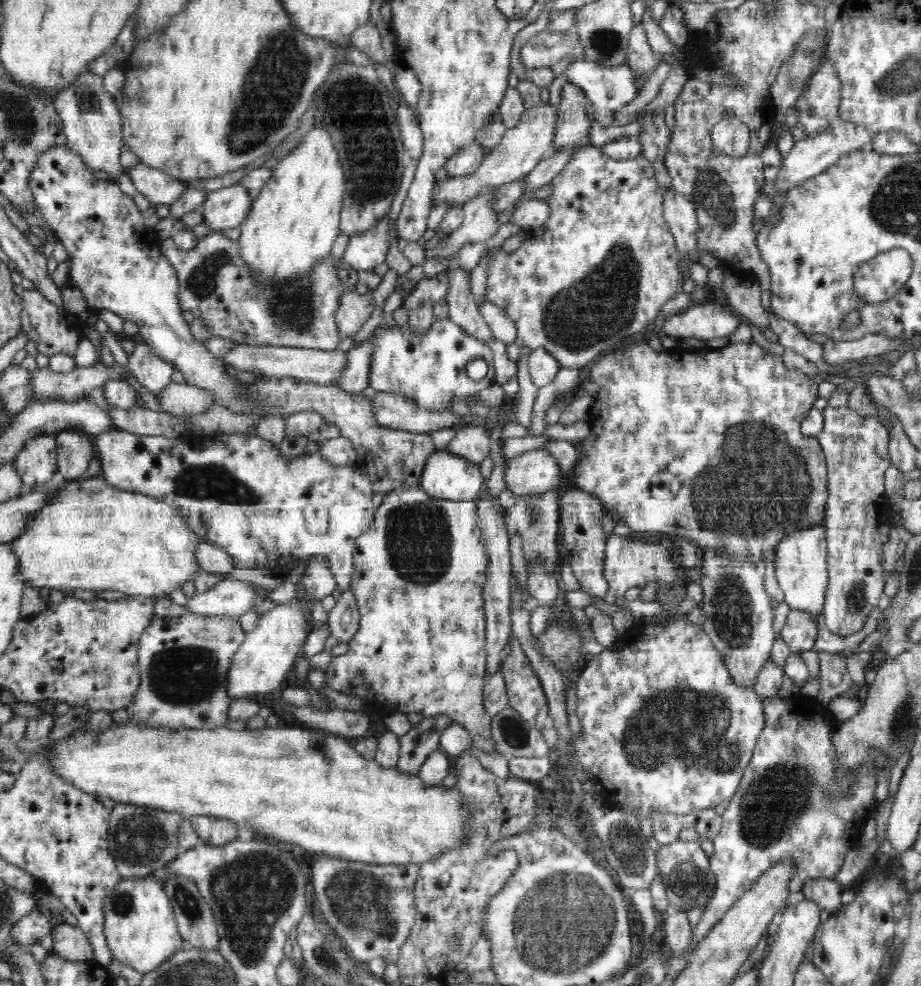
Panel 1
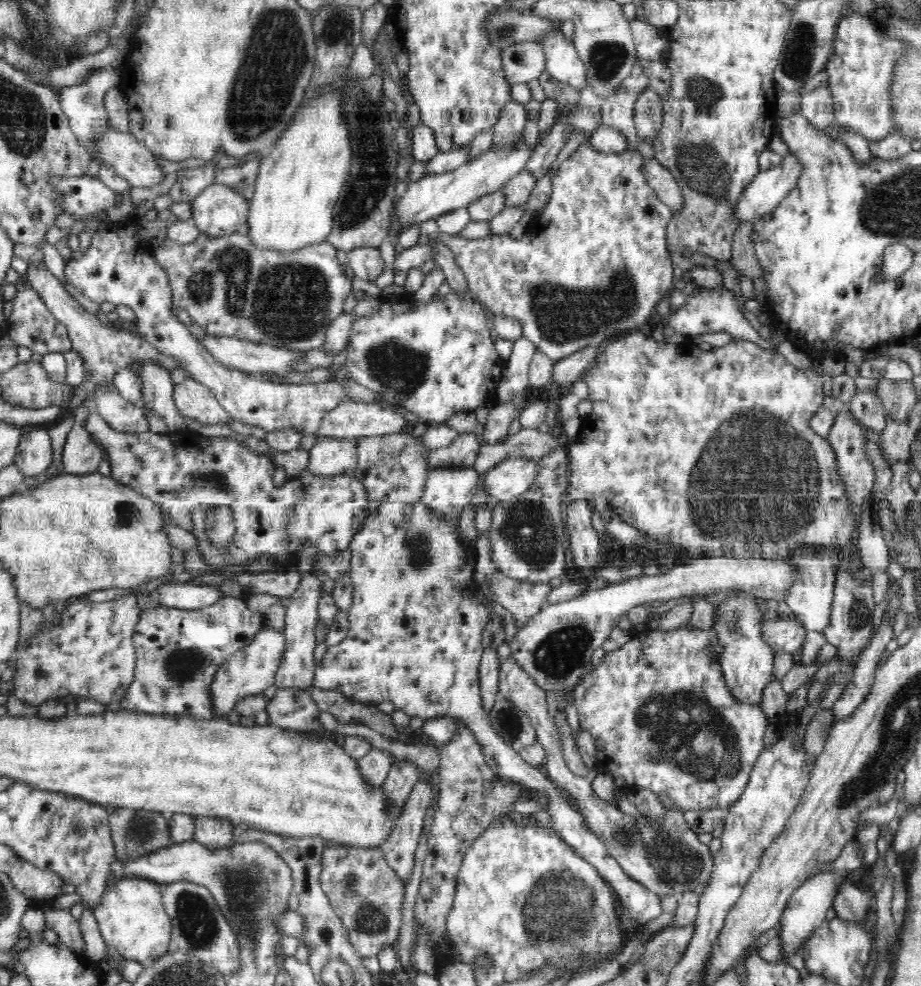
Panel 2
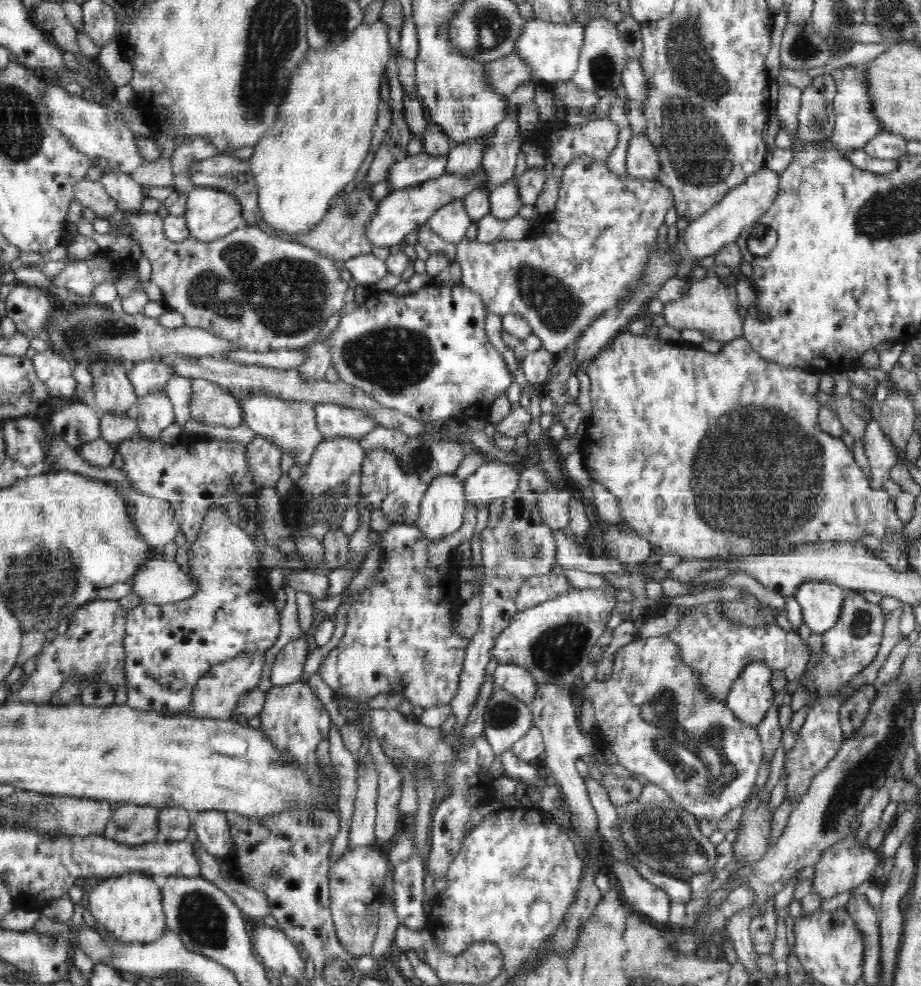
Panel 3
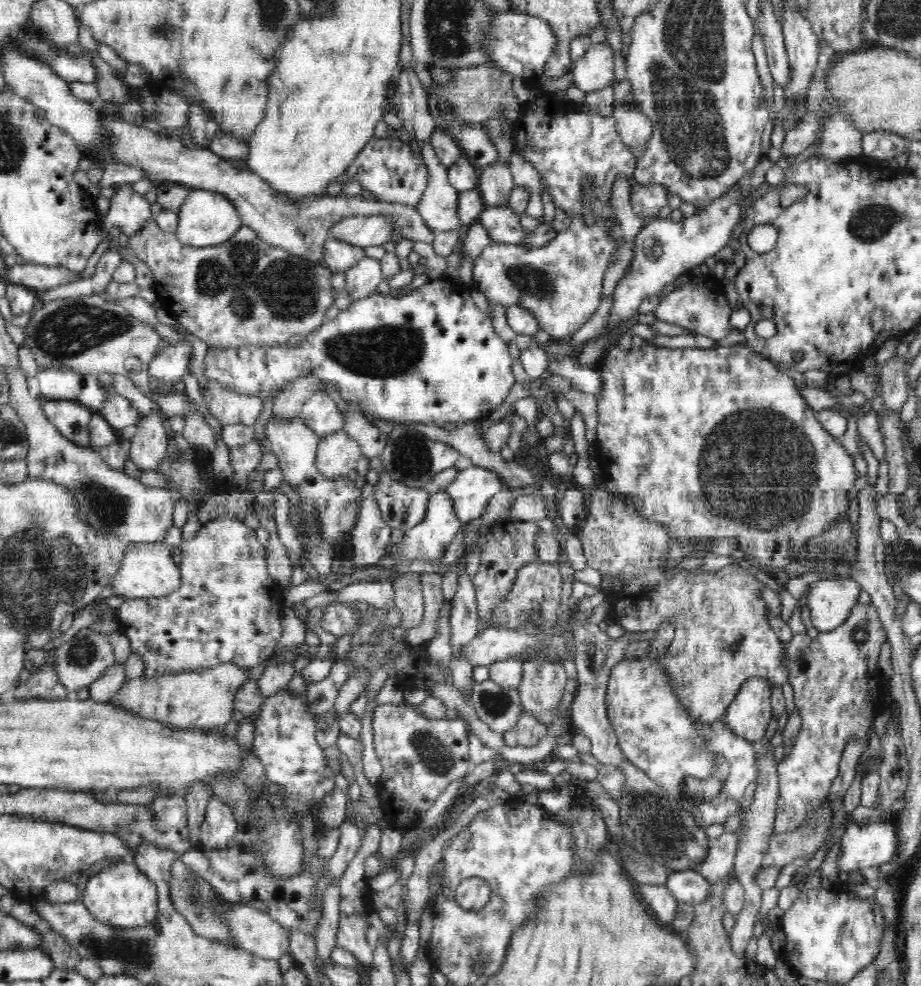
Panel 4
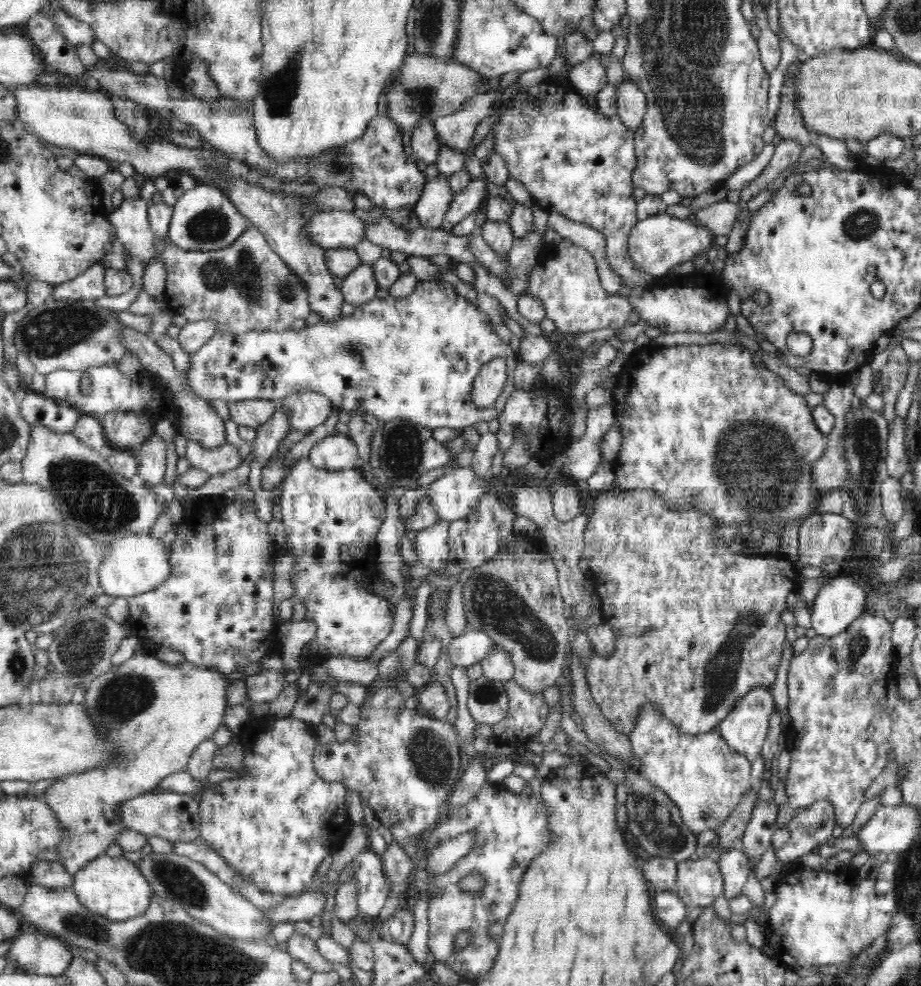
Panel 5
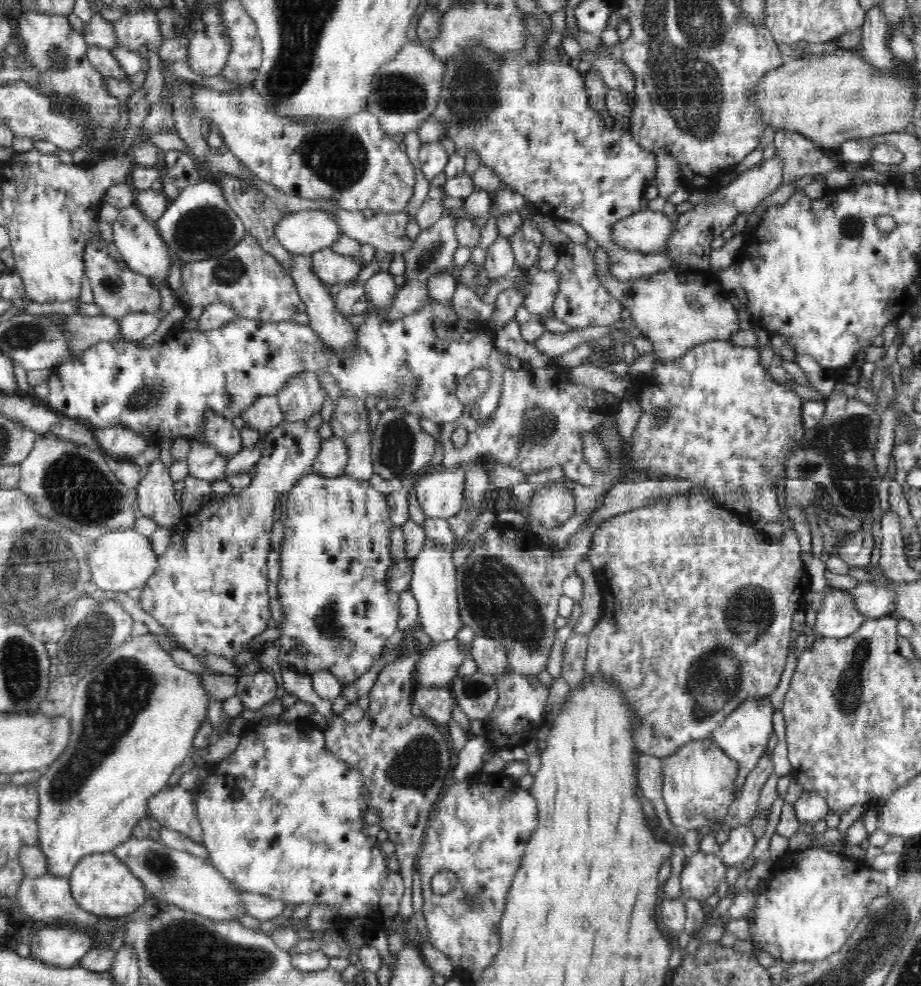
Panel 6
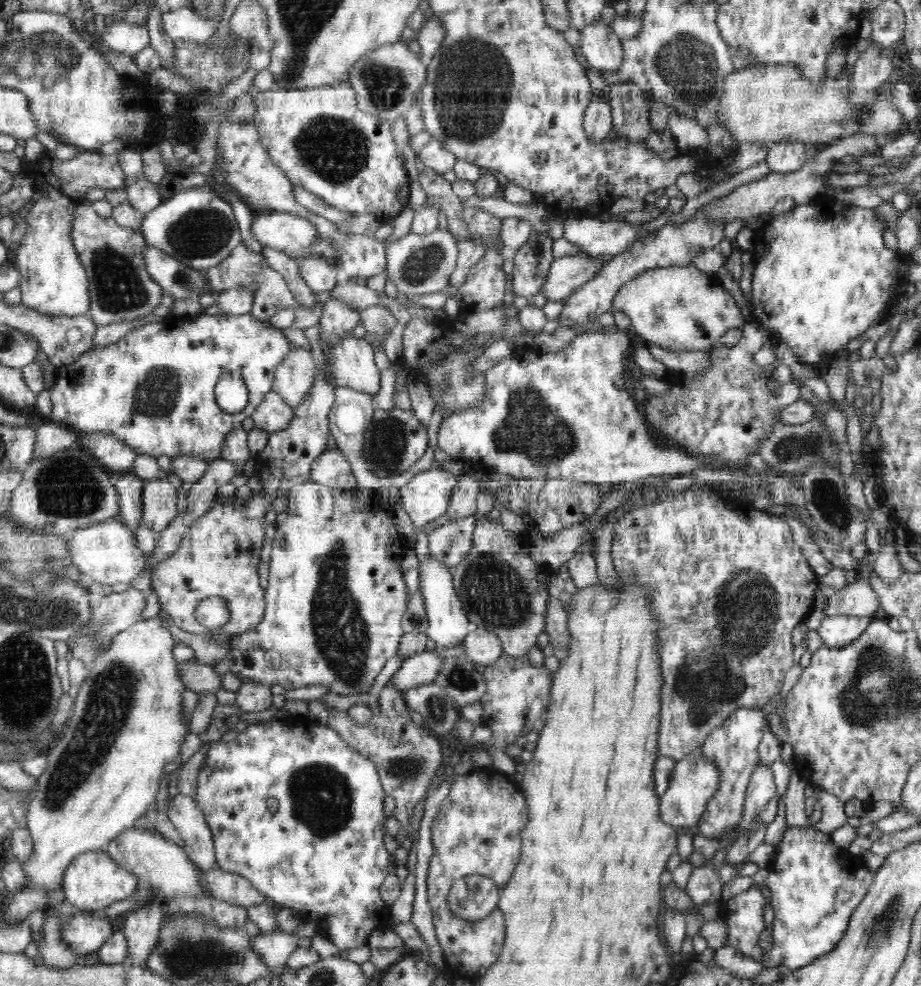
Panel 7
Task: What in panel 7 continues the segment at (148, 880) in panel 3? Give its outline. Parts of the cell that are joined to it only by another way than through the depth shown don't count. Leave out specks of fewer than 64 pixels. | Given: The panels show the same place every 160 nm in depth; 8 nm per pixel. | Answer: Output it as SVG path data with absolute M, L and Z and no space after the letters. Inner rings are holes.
M92 850L78 854L70 862L64 872L62 889L66 900L76 906L78 911L97 911L114 904L114 902L120 902L120 900L134 896L134 892L138 888L138 879L135 874L122 868L114 861L106 850Z

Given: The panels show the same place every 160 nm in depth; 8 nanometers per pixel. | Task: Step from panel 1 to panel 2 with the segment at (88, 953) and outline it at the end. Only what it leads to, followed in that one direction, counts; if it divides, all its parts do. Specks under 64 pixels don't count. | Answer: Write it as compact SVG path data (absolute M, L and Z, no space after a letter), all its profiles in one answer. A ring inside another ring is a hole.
M56 909L44 913L46 926L54 930L59 942L67 946L73 953L82 955L84 939L80 930L79 920L70 914L70 911L57 911Z

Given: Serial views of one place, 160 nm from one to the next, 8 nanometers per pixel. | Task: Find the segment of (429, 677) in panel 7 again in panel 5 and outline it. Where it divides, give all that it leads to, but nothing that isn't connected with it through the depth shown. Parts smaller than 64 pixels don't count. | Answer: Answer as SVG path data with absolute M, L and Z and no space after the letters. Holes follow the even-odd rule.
M466 630L463 635L452 638L449 644L449 659L453 666L463 668L484 661L490 650L501 650L502 647L488 636L477 630Z

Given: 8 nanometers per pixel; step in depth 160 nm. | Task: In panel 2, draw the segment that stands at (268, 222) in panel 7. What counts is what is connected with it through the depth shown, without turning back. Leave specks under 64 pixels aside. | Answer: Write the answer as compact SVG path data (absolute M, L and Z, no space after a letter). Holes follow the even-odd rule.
M521 140L509 142L503 147L492 147L482 156L472 159L469 163L442 174L428 174L418 182L410 182L406 190L401 189L402 196L396 200L391 213L397 211L399 218L398 234L402 229L415 222L437 219L441 214L457 208L467 208L478 198L501 191L518 172L526 169L526 164L533 150L525 146Z

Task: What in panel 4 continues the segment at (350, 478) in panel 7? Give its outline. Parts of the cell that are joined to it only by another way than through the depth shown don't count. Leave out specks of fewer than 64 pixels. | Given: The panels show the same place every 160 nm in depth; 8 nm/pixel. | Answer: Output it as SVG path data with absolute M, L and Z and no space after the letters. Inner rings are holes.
M339 430L318 442L315 465L327 479L342 479L356 469L361 457L360 445L346 431Z

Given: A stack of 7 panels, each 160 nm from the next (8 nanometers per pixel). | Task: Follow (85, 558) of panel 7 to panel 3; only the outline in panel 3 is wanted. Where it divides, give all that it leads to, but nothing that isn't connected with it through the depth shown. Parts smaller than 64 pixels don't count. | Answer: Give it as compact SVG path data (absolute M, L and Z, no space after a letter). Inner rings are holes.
M161 551L155 552L155 558L143 565L141 570L133 575L133 592L142 599L142 602L156 605L166 605L179 601L188 601L199 590L198 583L180 570L179 565L173 561L164 560Z

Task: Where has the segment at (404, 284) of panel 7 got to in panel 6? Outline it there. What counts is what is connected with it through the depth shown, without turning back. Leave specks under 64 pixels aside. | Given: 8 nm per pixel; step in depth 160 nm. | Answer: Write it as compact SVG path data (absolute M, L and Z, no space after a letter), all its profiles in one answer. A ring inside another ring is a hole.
M446 214L441 216L430 228L421 230L416 237L414 246L404 252L403 259L405 260L405 277L406 281L420 280L422 283L427 284L427 280L438 271L446 270L452 275L454 270L453 256L456 248L458 247L456 227L454 227L456 217L454 214Z

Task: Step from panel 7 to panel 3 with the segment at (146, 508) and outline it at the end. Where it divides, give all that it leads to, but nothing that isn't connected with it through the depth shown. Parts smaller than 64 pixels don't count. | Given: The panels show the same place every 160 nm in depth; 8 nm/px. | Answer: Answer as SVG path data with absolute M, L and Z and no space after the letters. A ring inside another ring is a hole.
M164 389L138 399L133 415L138 423L136 435L144 439L159 440L160 432L176 423L174 405Z

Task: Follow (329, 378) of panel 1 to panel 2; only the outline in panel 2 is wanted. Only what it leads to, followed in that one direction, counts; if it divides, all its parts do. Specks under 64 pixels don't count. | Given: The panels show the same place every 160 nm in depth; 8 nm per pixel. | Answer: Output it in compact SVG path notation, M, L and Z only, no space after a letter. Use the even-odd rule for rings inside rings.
M206 334L199 341L220 364L245 373L260 375L274 372L283 375L292 370L292 366L304 356L304 351L255 343L235 337Z

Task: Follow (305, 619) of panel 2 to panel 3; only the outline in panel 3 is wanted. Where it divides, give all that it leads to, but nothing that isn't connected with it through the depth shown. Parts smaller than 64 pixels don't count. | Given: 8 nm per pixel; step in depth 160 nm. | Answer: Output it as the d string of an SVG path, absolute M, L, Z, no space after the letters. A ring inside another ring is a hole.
M305 636L283 646L270 668L272 686L284 686L302 681L308 654L308 642Z

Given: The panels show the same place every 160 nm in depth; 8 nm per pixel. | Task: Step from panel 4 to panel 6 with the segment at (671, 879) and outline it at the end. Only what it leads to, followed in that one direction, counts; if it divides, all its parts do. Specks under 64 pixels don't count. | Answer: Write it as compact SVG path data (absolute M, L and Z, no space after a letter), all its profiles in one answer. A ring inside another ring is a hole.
M689 854L681 878L681 897L699 902L710 898L726 878L726 866L715 854Z

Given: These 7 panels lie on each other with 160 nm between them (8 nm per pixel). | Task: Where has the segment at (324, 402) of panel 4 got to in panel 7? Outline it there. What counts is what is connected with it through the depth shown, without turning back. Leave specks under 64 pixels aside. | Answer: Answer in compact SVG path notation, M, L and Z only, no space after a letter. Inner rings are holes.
M290 344L290 354L274 370L273 390L292 408L300 406L316 382L317 368L310 352Z

